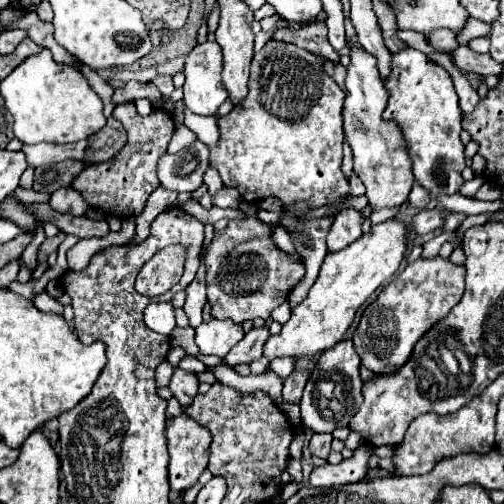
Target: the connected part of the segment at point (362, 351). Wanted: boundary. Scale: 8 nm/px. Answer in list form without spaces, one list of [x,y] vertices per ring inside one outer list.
[[[419,258],[407,268],[395,276],[377,296],[375,302],[371,302],[363,318],[353,334],[353,346],[357,354],[361,356],[361,364],[371,370],[373,374],[393,372],[395,368],[401,368],[411,358],[411,352],[415,344],[419,342],[419,336],[429,332],[447,312],[459,304],[465,290],[465,268],[455,266],[449,260],[443,258]]]

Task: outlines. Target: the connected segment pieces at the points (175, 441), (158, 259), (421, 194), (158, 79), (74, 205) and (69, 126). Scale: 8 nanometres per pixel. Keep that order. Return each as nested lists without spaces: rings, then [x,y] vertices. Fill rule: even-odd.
[[[179,414],[177,418],[171,418],[165,428],[165,438],[167,438],[167,450],[169,450],[169,482],[171,490],[175,492],[185,492],[191,488],[201,472],[209,464],[209,444],[211,444],[211,434],[207,428],[203,428],[199,422],[189,418],[187,414]]]
[[[181,244],[167,246],[159,250],[153,260],[137,276],[137,292],[143,296],[161,296],[171,286],[177,284],[177,272],[181,272],[181,258],[185,258],[185,248]]]
[[[415,184],[409,194],[409,204],[417,206],[417,208],[425,208],[429,204],[429,200],[431,200],[431,194],[421,184]]]
[[[155,76],[151,82],[161,90],[163,96],[171,96],[171,92],[173,92],[173,78],[171,76]]]
[[[61,188],[51,194],[51,208],[61,214],[71,216],[83,216],[89,210],[89,204],[83,200],[83,196],[73,188]]]
[[[47,50],[29,56],[23,64],[19,64],[1,82],[1,94],[15,120],[13,136],[23,144],[79,142],[87,140],[107,124],[101,98],[89,86],[85,76],[75,68],[55,64],[51,52]]]

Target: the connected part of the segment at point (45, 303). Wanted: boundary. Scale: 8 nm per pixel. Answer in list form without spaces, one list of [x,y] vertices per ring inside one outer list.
[[[41,292],[39,294],[39,310],[41,312],[55,312],[55,314],[63,314],[63,306],[51,298],[47,292]]]

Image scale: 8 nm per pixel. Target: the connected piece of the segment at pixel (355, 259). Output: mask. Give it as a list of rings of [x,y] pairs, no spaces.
[[[387,220],[371,226],[367,234],[347,248],[329,252],[307,298],[291,312],[291,318],[287,324],[283,324],[281,332],[267,340],[263,356],[269,360],[277,356],[301,358],[305,354],[329,350],[341,342],[361,304],[379,288],[379,284],[397,272],[407,250],[407,232],[409,228],[403,222]]]

